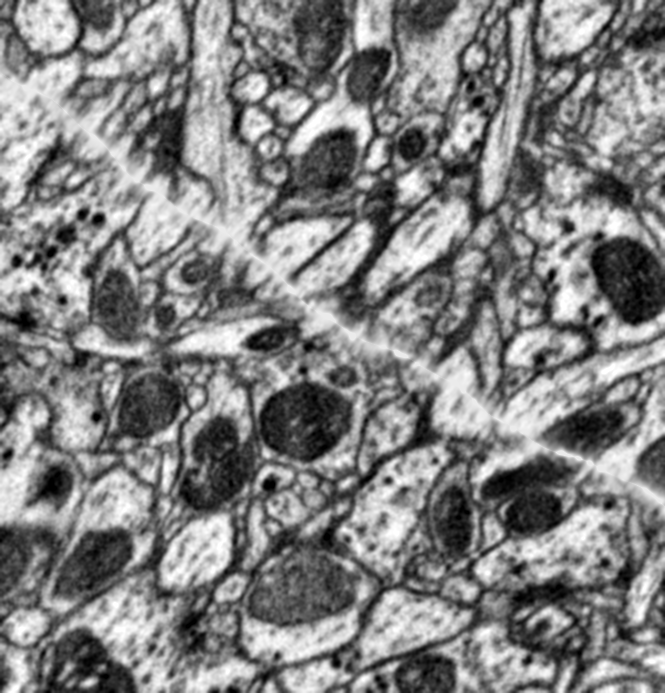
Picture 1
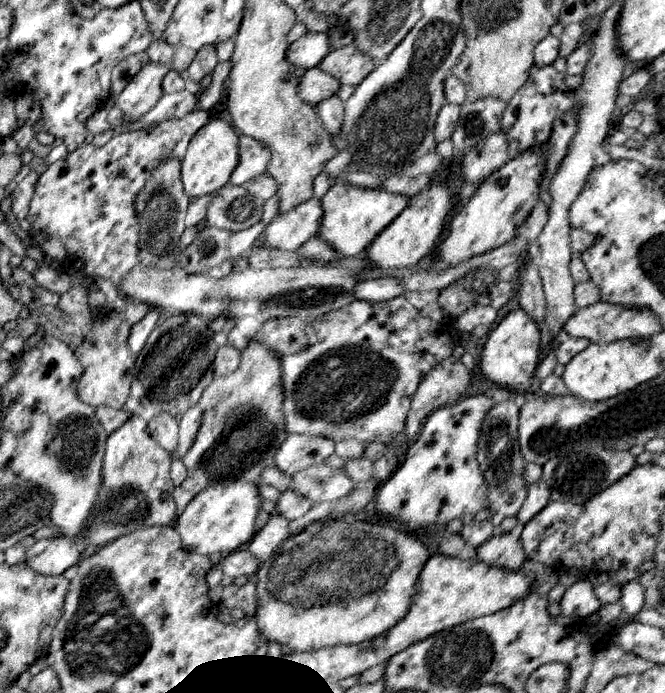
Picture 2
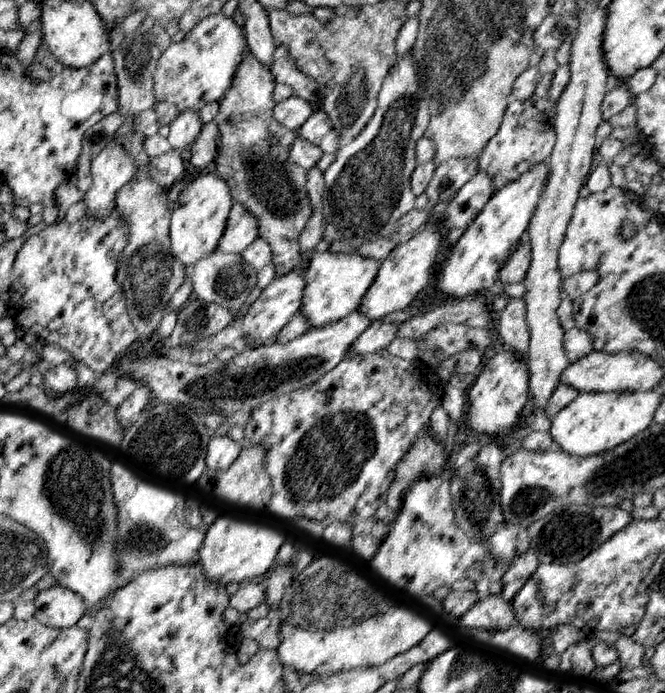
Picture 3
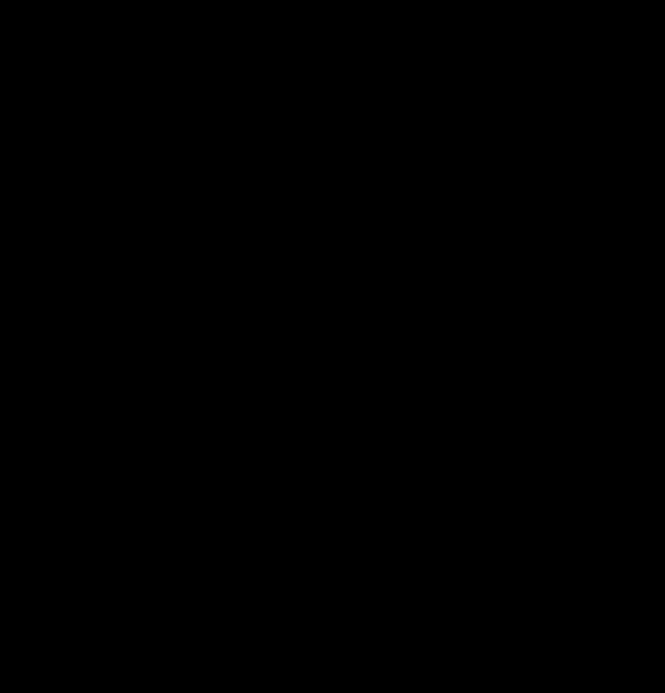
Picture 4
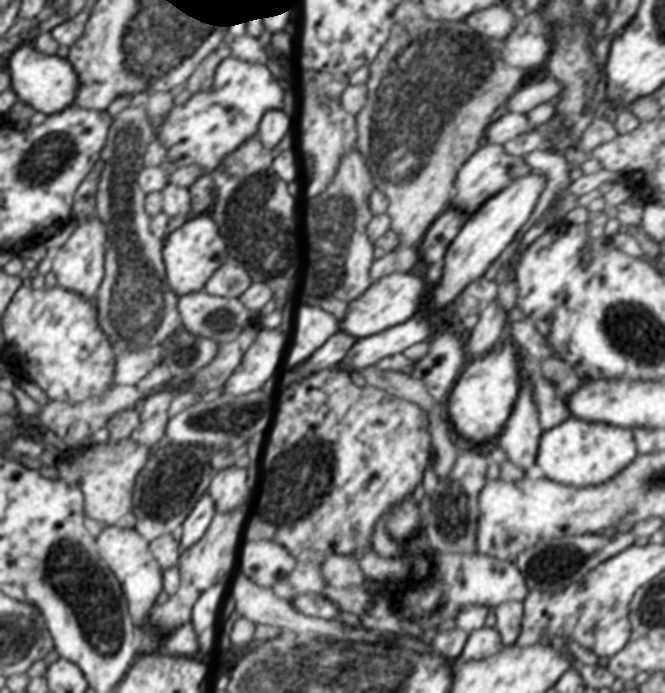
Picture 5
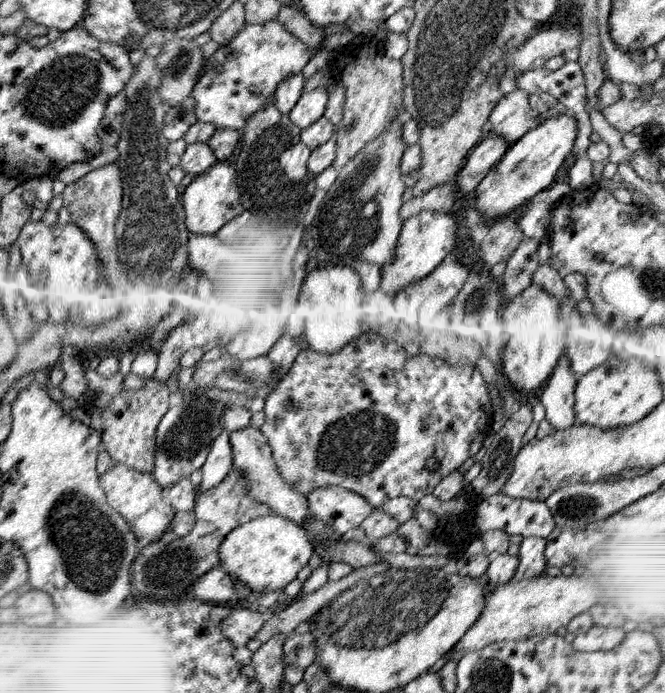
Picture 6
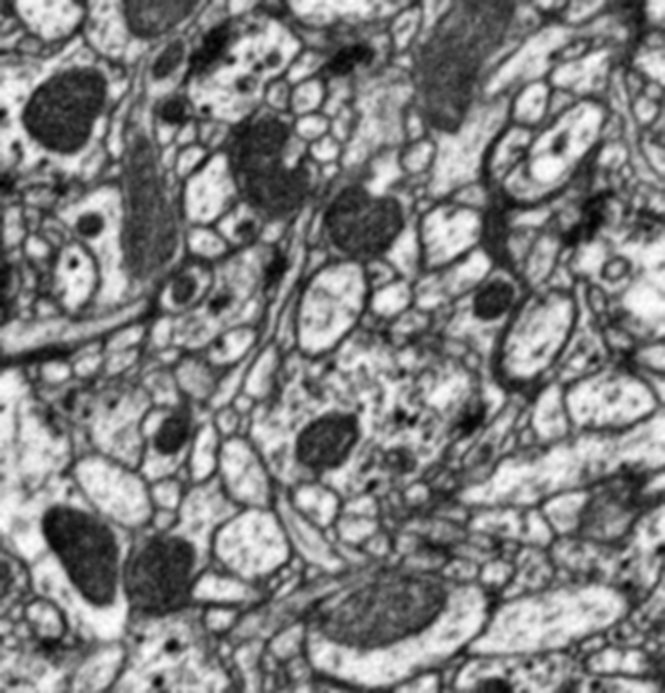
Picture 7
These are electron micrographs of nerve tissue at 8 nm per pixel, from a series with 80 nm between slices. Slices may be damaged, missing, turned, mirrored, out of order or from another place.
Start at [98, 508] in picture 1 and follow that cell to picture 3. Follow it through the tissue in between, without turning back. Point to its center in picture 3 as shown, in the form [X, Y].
[149, 496]

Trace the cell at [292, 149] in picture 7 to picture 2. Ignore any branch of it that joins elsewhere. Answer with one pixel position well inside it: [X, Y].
[261, 105]

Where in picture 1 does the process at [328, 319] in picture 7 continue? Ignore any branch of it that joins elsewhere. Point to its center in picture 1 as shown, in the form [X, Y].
[290, 245]

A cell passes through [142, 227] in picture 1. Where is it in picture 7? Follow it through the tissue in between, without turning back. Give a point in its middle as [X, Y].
[211, 190]

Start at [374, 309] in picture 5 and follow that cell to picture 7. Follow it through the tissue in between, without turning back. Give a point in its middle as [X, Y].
[448, 231]

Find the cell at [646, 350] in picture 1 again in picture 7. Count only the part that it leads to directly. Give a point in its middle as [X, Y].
[612, 399]

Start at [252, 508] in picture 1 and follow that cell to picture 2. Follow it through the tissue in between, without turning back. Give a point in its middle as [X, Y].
[275, 531]

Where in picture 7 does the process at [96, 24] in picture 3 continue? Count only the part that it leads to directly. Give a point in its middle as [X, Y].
[43, 6]

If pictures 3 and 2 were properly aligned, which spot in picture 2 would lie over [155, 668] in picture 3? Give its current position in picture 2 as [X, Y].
[139, 621]

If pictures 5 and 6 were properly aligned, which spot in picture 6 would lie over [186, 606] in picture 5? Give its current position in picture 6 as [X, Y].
[207, 548]

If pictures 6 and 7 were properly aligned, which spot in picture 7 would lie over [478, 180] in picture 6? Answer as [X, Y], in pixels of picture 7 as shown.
[498, 181]

